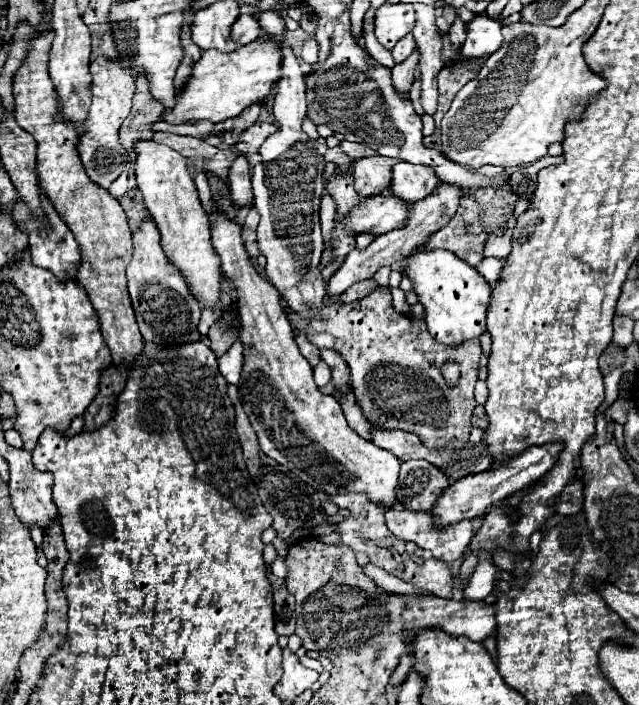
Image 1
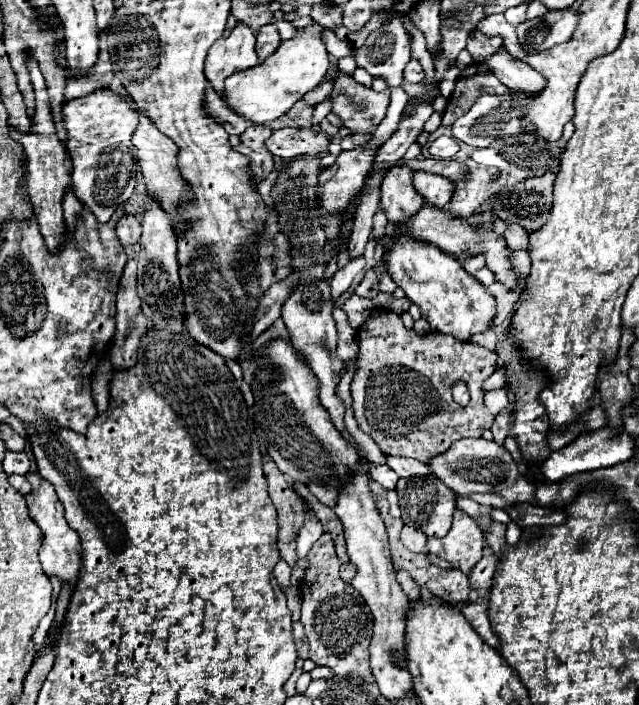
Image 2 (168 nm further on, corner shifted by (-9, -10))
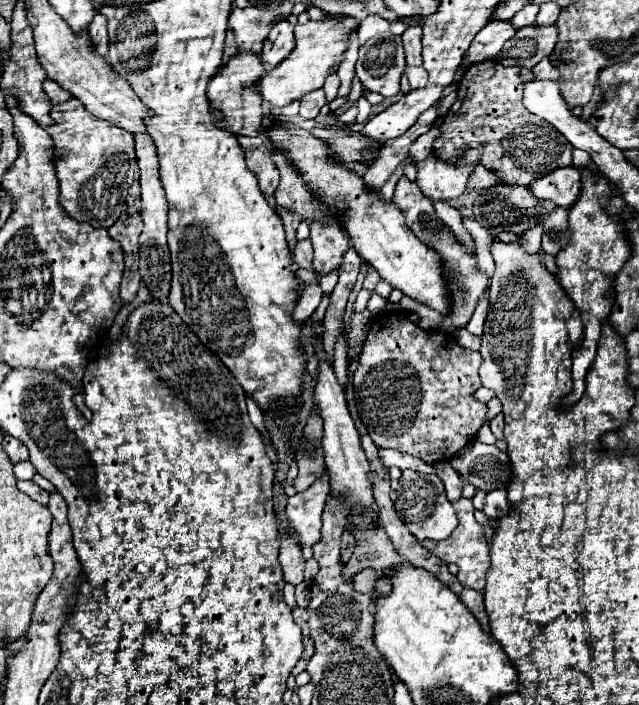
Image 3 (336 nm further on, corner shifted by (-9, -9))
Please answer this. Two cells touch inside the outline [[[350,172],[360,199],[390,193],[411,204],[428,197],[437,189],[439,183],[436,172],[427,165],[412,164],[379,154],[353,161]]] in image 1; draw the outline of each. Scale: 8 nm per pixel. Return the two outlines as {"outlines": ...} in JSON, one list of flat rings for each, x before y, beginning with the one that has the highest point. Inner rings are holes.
{"outlines":[[[379,154,353,161,350,172,359,198,388,193,392,184,393,166,396,163,399,163,399,160]],[[399,160,393,166,392,184,388,193,411,204,428,197,437,189,438,183,434,169]]]}

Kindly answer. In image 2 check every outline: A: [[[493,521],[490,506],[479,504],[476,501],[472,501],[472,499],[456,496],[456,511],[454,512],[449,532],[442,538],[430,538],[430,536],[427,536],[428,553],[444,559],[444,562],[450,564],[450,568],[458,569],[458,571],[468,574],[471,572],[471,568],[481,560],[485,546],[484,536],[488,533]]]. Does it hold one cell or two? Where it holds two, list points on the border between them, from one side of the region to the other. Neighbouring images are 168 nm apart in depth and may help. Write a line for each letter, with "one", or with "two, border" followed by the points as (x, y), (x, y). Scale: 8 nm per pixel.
A: two, border (456, 508), (466, 512), (484, 535)

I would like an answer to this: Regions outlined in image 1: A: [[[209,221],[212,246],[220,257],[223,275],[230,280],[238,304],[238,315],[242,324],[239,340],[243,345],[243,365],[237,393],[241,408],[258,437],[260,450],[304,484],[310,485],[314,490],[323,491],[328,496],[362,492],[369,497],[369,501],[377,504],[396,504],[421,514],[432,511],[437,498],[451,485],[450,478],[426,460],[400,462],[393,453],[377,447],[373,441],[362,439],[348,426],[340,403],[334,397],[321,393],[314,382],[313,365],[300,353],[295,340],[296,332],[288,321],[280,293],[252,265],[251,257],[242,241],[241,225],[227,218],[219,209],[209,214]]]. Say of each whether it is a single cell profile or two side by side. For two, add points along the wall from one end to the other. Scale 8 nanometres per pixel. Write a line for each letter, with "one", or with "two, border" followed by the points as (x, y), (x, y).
A: two, border (401, 462), (395, 492), (395, 499), (398, 504)

